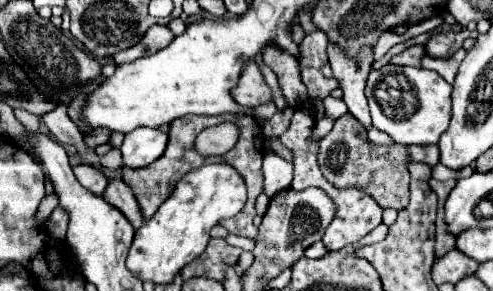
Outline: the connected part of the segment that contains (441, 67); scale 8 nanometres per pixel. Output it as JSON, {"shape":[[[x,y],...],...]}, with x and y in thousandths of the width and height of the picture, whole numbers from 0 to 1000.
{"shape":[[[935,165],[931,179],[923,179],[923,186],[911,192],[911,199],[878,199],[878,192],[870,192],[870,186],[862,179],[858,199],[854,199],[854,227],[890,247],[911,289],[919,289],[919,275],[923,275],[923,261],[927,261],[927,234],[931,234],[935,206],[943,199],[943,186],[947,186],[943,165]]]}

